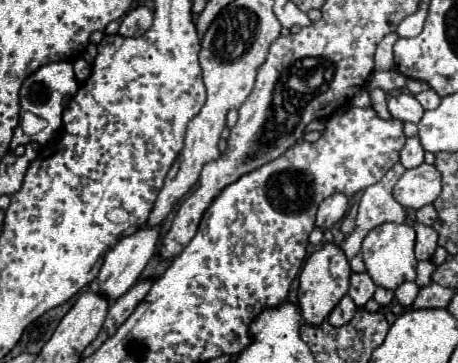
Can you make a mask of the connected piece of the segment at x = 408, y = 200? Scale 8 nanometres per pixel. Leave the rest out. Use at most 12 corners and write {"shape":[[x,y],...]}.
{"shape":[[436,166],[406,170],[394,186],[404,208],[432,204],[442,192]]}

